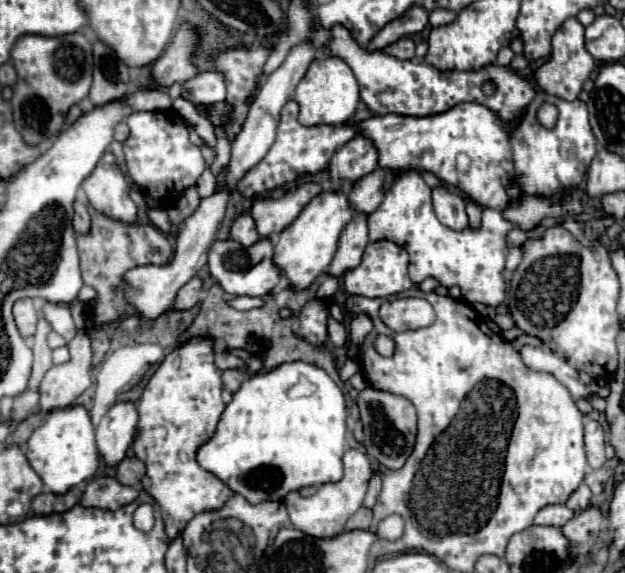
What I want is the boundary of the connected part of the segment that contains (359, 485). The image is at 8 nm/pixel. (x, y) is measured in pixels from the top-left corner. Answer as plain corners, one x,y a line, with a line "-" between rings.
350,449
344,453
344,477
338,483
324,483
318,487
318,491
312,497
302,497
298,491
292,491
286,495
284,503
288,507
288,515
294,527
300,531
306,531
306,535
312,537
334,537
340,535
344,529
344,523
348,517
352,517
364,501
364,495
368,491
368,481
374,475
372,465
366,457
366,453
358,449

